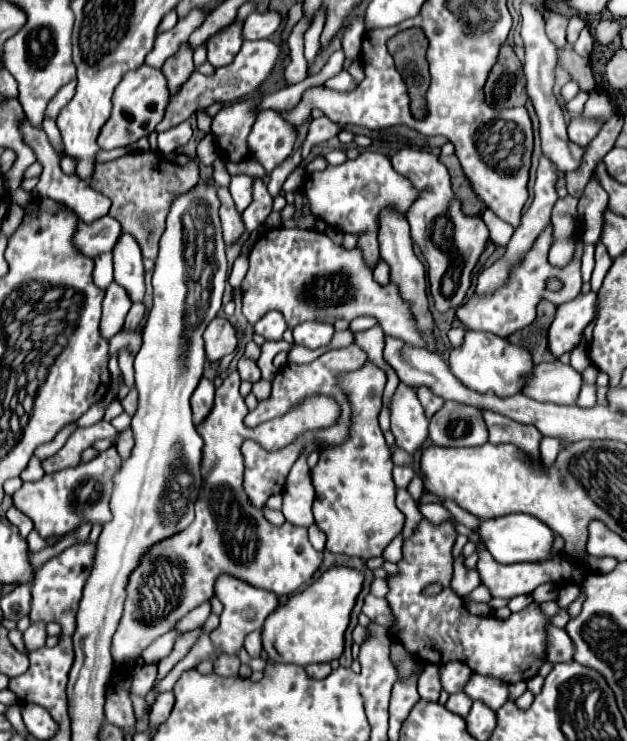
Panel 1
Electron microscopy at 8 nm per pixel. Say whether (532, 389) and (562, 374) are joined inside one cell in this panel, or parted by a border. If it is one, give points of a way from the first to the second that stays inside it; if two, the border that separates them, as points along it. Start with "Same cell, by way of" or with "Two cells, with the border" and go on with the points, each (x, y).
Same cell, by way of (547, 380)

